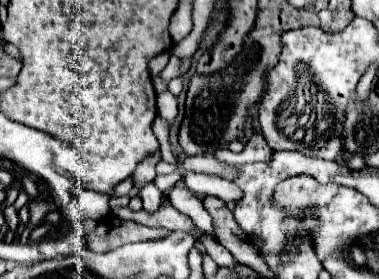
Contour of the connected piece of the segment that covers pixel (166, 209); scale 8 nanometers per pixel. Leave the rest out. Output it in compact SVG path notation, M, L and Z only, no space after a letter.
M170 201L162 203L162 205L158 207L158 211L154 211L154 213L144 211L144 215L146 215L146 217L154 217L154 225L156 225L156 227L166 227L166 229L170 229L170 231L190 229L190 227L192 227L192 219L190 219L188 215L180 213Z

